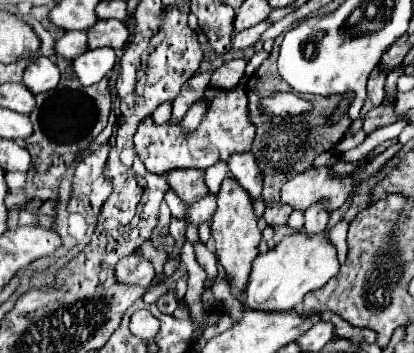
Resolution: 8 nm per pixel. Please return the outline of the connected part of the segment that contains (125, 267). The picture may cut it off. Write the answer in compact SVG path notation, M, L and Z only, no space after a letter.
M131 254L115 266L115 276L117 280L121 280L121 284L135 284L135 286L147 288L155 274L153 274L151 262L147 262L139 254Z

